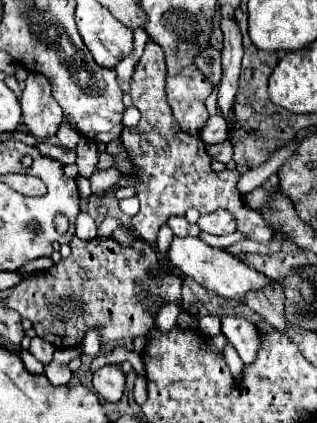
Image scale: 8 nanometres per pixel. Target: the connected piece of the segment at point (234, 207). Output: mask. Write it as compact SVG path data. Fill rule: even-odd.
M149 40L131 76L129 92L133 98L133 106L141 112L141 120L135 128L121 130L121 142L135 172L121 176L115 186L101 192L99 196L107 196L109 192L119 188L133 188L135 196L141 202L141 210L133 218L133 228L137 228L137 234L149 244L157 242L157 230L167 222L167 218L183 216L189 208L195 208L201 214L211 214L217 208L229 210L237 220L237 232L241 232L249 240L269 244L273 240L273 232L265 224L263 216L243 204L241 192L237 188L241 172L237 168L213 172L209 166L211 158L205 152L205 144L197 136L185 134L185 130L177 128L171 106L165 98L165 76L165 54L157 42Z

